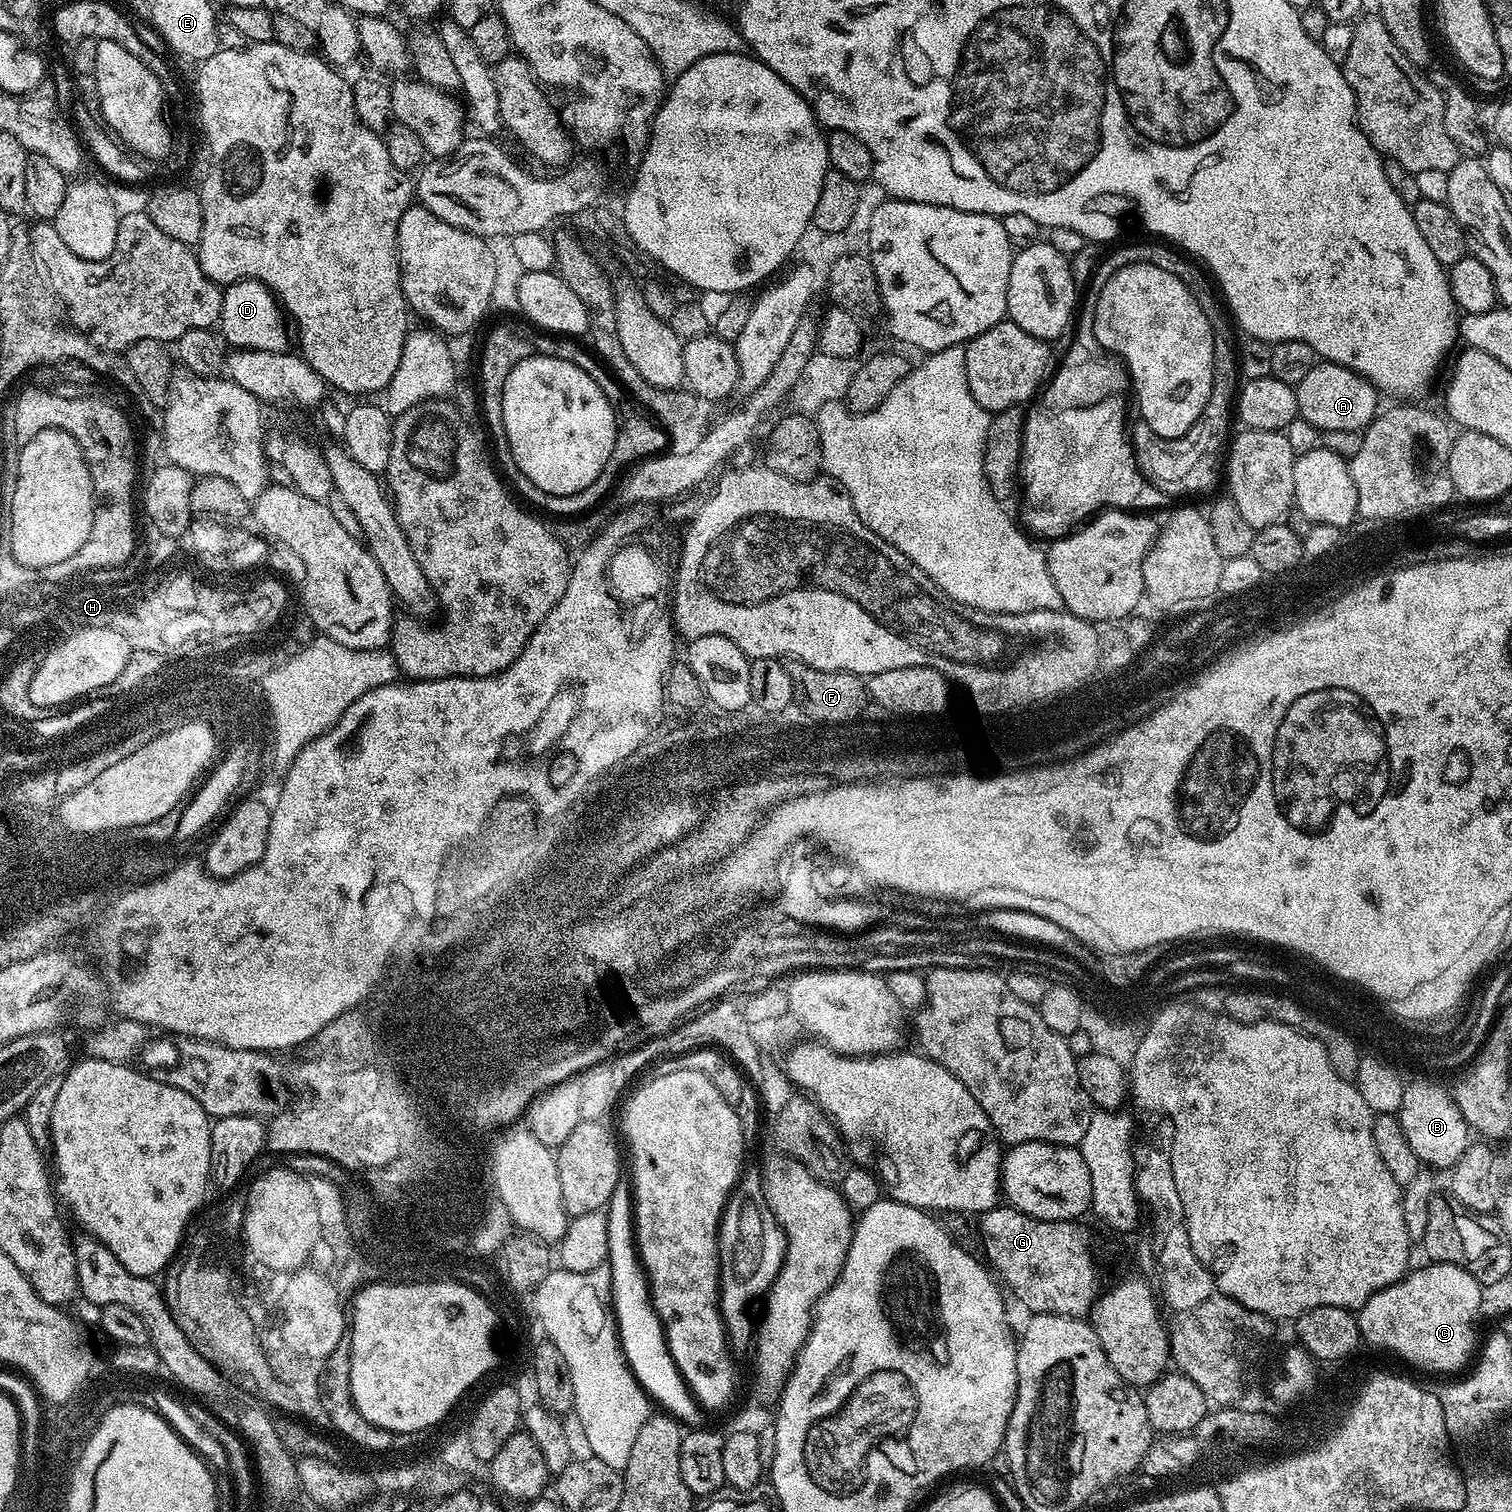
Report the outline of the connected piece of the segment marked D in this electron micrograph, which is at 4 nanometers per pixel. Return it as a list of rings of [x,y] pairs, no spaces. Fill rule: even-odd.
[[[236,280],[223,289],[218,332],[223,343],[236,350],[283,352],[289,347],[290,328],[280,301],[257,280]]]

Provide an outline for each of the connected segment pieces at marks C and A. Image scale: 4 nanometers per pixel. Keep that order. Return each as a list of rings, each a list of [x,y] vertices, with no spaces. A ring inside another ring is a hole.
[[[1431,1262],[1425,1265],[1425,1268],[1413,1267],[1398,1282],[1378,1290],[1378,1294],[1371,1296],[1358,1309],[1356,1321],[1360,1327],[1360,1339],[1365,1345],[1373,1344],[1376,1348],[1385,1348],[1386,1351],[1393,1352],[1398,1359],[1405,1360],[1424,1372],[1459,1373],[1469,1367],[1478,1348],[1478,1336],[1476,1340],[1476,1328],[1472,1323],[1480,1312],[1485,1289],[1471,1274],[1458,1266]]]
[[[1318,362],[1312,367],[1310,374],[1306,374],[1306,378],[1302,378],[1302,382],[1295,385],[1295,389],[1299,419],[1310,422],[1310,426],[1320,429],[1321,433],[1326,433],[1330,430],[1354,430],[1355,432],[1360,432],[1367,428],[1378,415],[1376,387],[1365,376],[1359,376],[1354,370],[1350,370],[1346,366]]]

